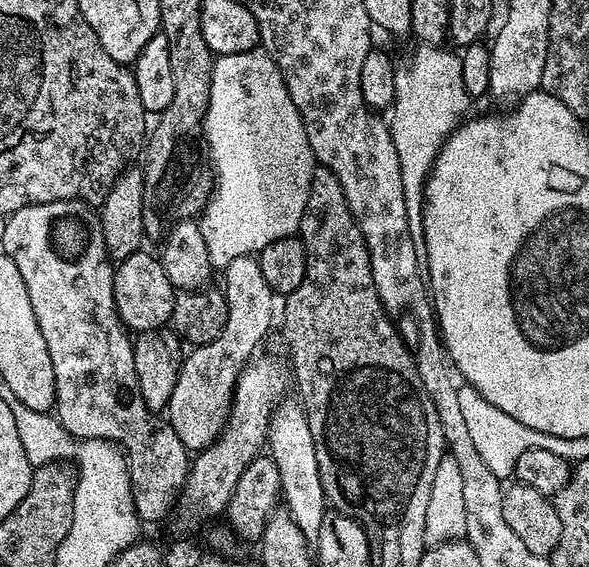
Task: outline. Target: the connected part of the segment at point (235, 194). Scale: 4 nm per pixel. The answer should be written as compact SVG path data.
M259 48L251 49L238 55L226 55L216 57L212 62L212 78L210 79L210 99L208 100L208 110L204 113L204 139L208 147L208 156L212 159L212 172L214 180L212 182L212 194L206 203L204 212L199 214L198 224L202 231L202 239L206 239L206 251L210 253L210 263L220 271L226 269L232 259L248 254L259 254L274 239L291 237L299 230L300 220L306 207L306 199L310 191L310 179L314 168L314 158L310 151L310 143L306 139L304 121L300 118L299 111L294 107L294 103L288 94L288 88L284 82L280 68L273 63L272 58Z

